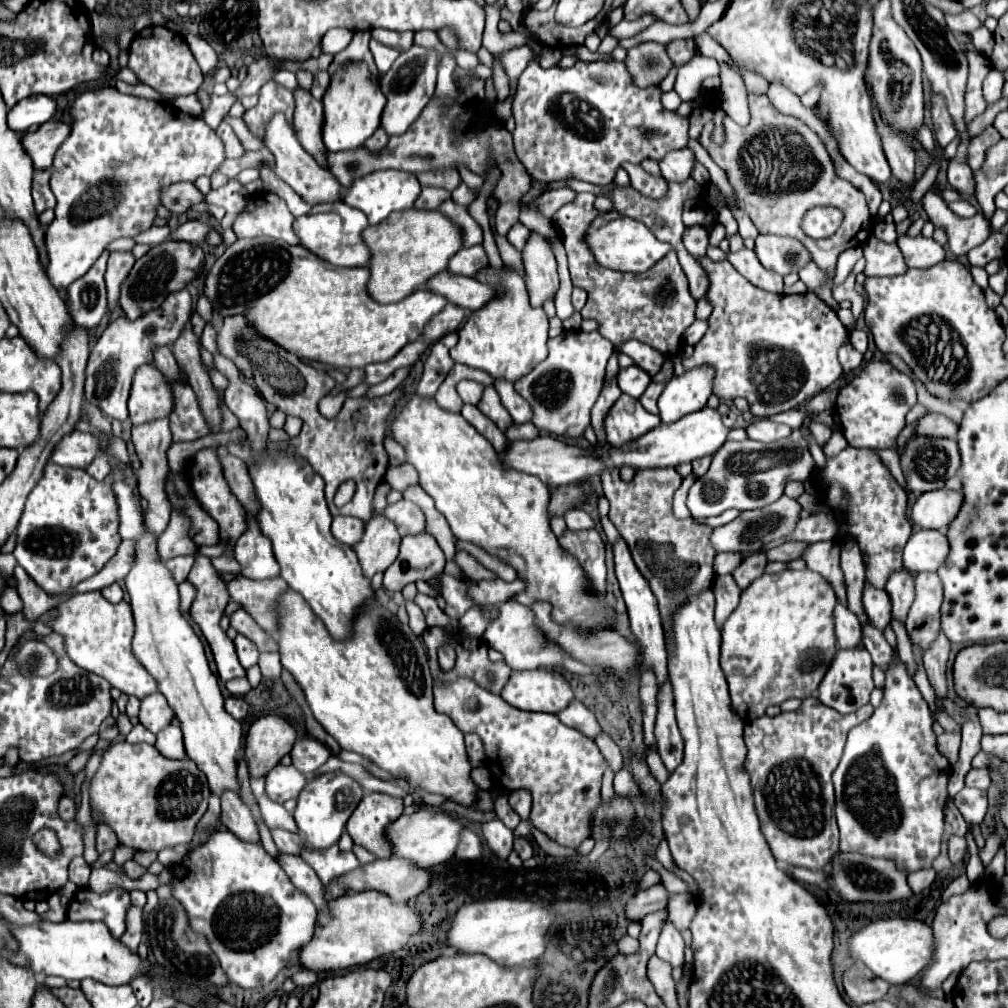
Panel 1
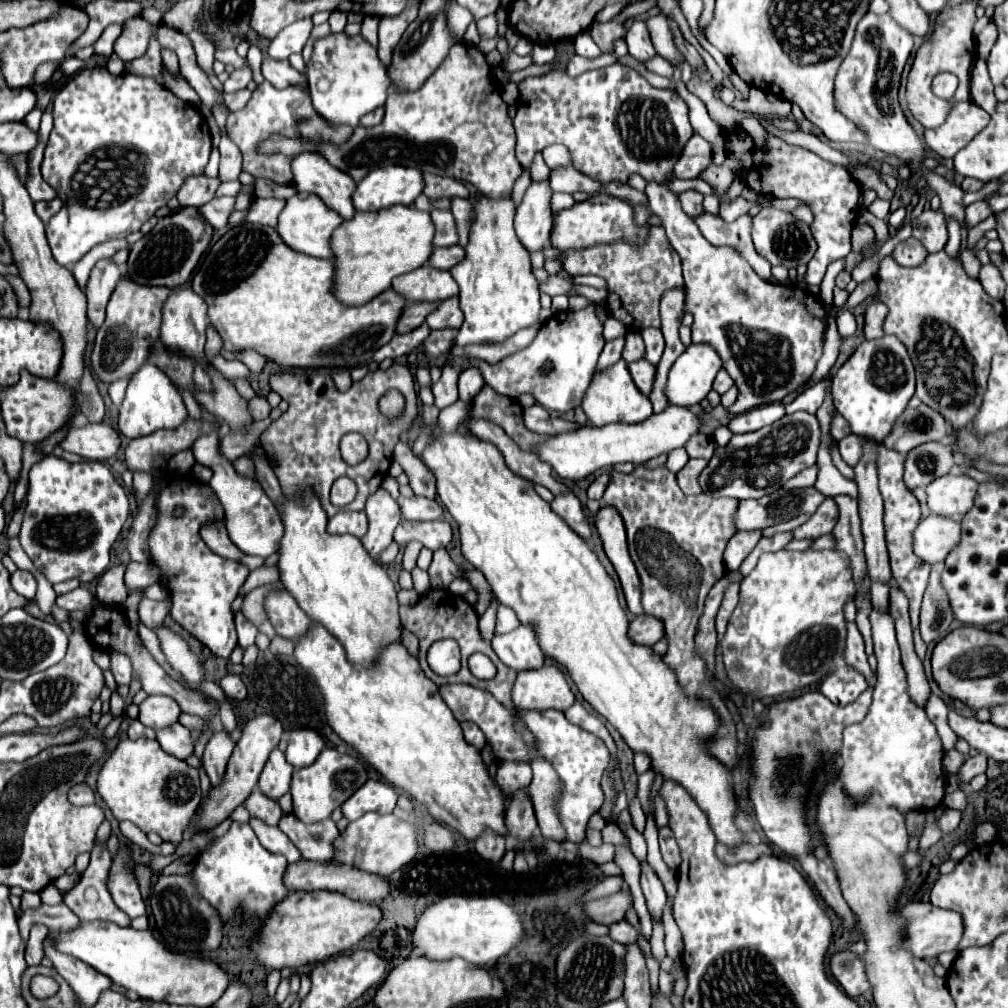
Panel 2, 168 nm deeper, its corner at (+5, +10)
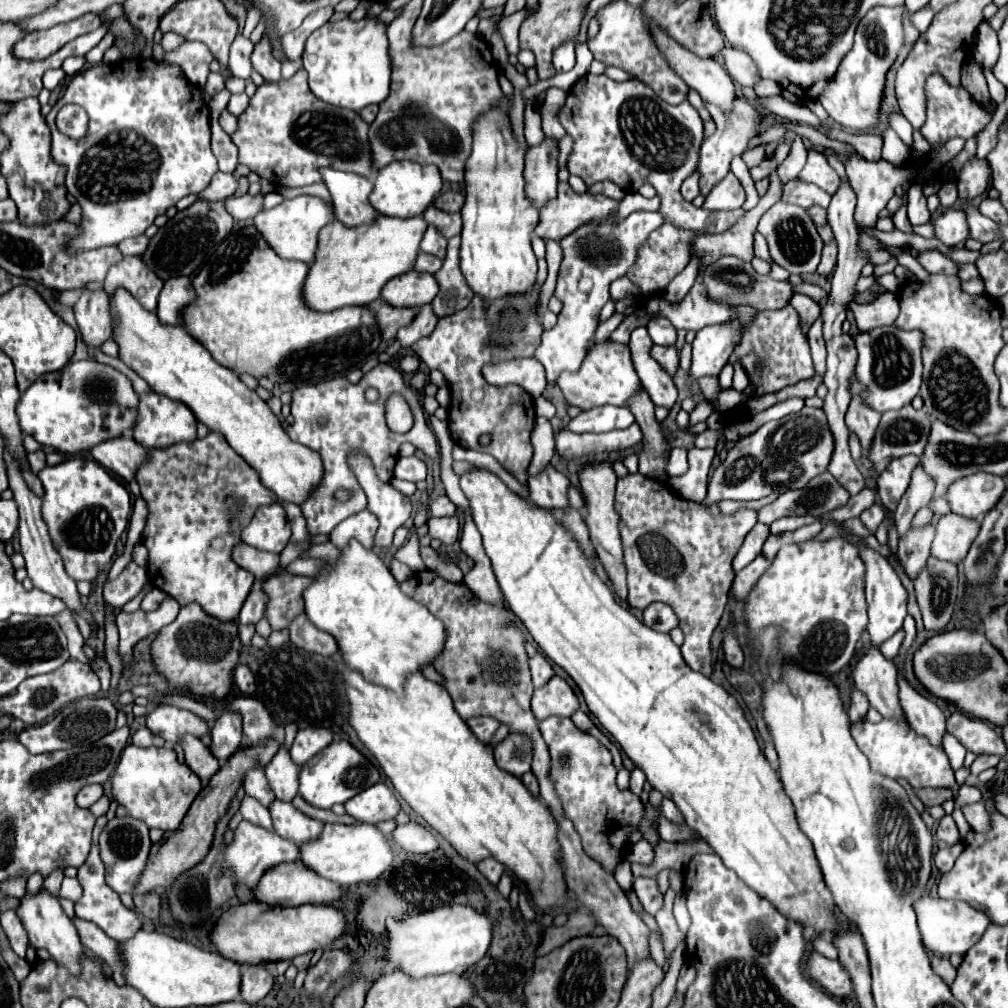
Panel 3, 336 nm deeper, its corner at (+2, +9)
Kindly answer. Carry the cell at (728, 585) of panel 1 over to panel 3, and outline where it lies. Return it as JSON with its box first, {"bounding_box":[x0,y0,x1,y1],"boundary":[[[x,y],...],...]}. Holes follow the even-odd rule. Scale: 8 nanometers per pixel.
{"bounding_box":[724,635,744,669],"boundary":[[[726,635],[726,639],[724,639],[724,653],[726,653],[726,661],[732,667],[740,669],[744,665],[744,653],[742,653],[742,649],[740,649],[740,645],[738,645],[734,635]]]}

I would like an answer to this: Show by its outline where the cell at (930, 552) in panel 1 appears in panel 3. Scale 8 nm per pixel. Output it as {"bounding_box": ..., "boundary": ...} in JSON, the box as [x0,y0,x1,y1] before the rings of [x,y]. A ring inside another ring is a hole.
{"bounding_box":[932,513,980,563],"boundary":[[[954,513],[944,515],[936,525],[932,555],[944,561],[960,563],[966,557],[978,531],[980,531],[980,523],[976,519],[964,519]]]}

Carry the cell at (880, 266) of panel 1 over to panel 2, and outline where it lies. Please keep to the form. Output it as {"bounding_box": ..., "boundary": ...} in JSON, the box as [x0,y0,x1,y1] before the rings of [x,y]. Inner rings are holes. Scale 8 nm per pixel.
{"bounding_box":[891,238,927,266],"boundary":[[[907,238],[905,242],[901,242],[901,244],[895,246],[895,250],[891,252],[891,256],[901,266],[917,266],[917,264],[921,264],[925,260],[927,250],[921,246],[919,240]]]}

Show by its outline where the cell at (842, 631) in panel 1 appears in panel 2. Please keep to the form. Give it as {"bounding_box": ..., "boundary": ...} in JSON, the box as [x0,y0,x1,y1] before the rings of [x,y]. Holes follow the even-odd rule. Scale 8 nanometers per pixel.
{"bounding_box":[843,622,873,680],"boundary":[[[847,622],[847,640],[845,640],[845,650],[843,650],[845,662],[851,664],[853,668],[857,668],[867,680],[873,678],[873,672],[867,664],[867,654],[865,654],[865,646],[863,646],[863,636],[857,630],[855,622]]]}

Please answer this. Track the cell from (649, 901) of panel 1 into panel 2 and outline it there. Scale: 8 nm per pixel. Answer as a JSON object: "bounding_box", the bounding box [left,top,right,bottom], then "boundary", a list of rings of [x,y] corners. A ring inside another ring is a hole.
{"bounding_box":[585,890,633,926],"boundary":[[[621,890],[617,894],[605,896],[605,898],[597,898],[591,900],[585,910],[589,912],[589,916],[599,922],[599,924],[607,924],[611,926],[613,922],[619,922],[625,918],[627,910],[633,906],[633,894],[631,890]]]}

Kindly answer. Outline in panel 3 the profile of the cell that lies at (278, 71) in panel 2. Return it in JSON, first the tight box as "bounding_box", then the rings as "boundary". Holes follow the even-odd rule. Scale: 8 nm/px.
{"bounding_box":[250,35,280,81],"boundary":[[[262,35],[262,39],[254,45],[250,61],[252,61],[252,69],[258,71],[266,81],[280,79],[280,61],[276,61],[272,55],[272,45],[268,35]]]}

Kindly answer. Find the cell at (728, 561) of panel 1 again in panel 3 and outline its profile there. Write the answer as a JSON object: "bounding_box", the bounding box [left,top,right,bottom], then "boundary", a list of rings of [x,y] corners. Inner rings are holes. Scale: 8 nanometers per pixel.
{"bounding_box":[734,523,770,571],"boundary":[[[756,523],[752,527],[752,531],[746,535],[744,545],[740,547],[740,551],[738,551],[736,559],[734,559],[734,571],[744,569],[762,551],[762,545],[764,545],[764,541],[766,541],[768,535],[770,535],[770,527],[768,525]]]}

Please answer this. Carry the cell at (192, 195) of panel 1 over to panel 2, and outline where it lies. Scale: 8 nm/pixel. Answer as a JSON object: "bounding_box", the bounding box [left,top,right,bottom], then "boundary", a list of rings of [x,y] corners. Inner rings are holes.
{"bounding_box":[177,176,219,206],"boundary":[[[189,176],[185,180],[185,184],[179,188],[177,192],[177,200],[181,206],[203,206],[207,204],[215,190],[219,186],[217,178],[207,178],[207,176]]]}

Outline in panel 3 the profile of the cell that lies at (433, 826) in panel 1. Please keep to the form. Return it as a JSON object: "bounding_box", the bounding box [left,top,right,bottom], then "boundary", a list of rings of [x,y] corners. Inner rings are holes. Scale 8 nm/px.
{"bounding_box":[300,823,394,885],"boundary":[[[326,823],[320,837],[300,845],[300,857],[306,863],[306,869],[312,869],[316,875],[334,881],[338,885],[354,885],[362,881],[378,879],[394,859],[394,847],[390,837],[382,835],[370,823],[358,825],[336,825]]]}

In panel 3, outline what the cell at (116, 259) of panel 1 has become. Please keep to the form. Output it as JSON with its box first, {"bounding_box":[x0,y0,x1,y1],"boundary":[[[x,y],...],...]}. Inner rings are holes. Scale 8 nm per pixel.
{"bounding_box":[74,289,112,347],"boundary":[[[84,289],[74,305],[82,341],[88,347],[100,347],[112,337],[112,317],[108,313],[108,297],[100,289]]]}

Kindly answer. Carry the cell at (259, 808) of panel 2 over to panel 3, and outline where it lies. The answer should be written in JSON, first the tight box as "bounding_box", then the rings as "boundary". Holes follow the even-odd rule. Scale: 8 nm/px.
{"bounding_box":[244,763,274,805],"boundary":[[[256,763],[248,773],[246,773],[246,781],[244,781],[244,789],[248,795],[256,797],[262,805],[270,805],[274,801],[274,793],[264,777],[264,769],[260,763]]]}

